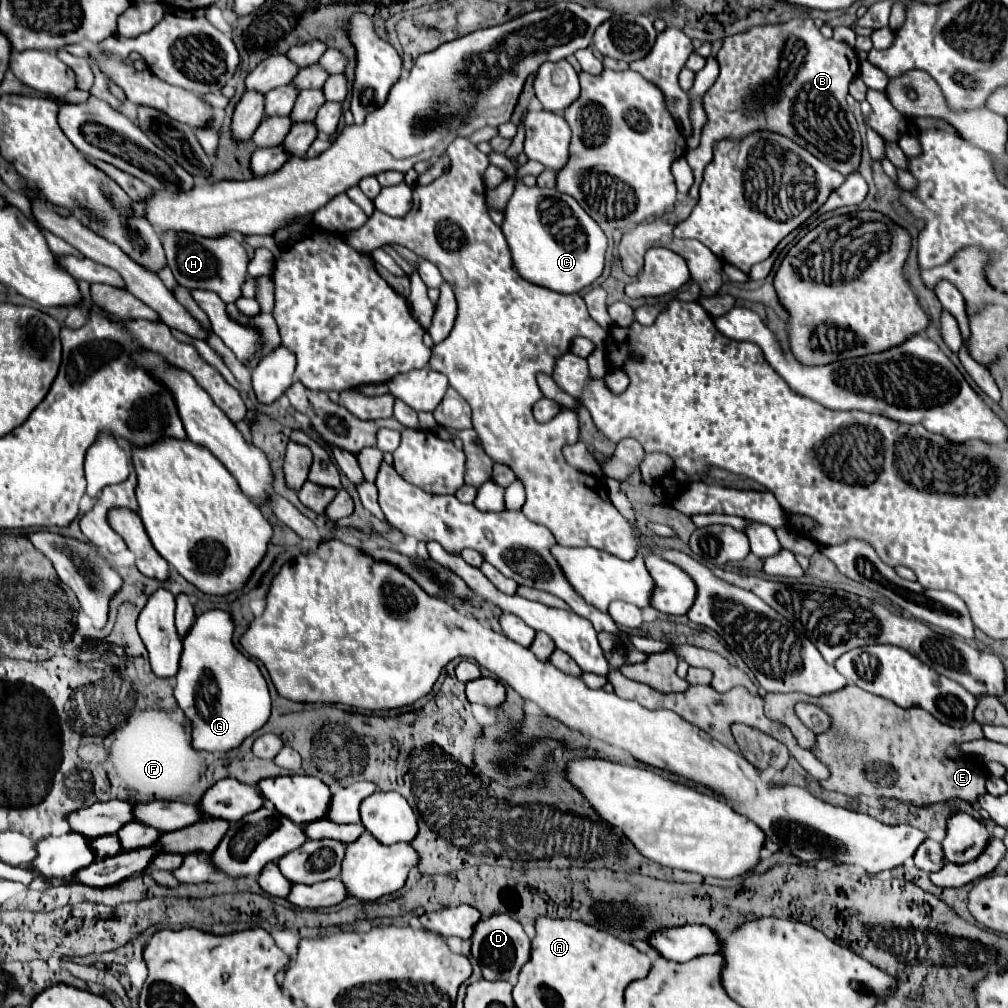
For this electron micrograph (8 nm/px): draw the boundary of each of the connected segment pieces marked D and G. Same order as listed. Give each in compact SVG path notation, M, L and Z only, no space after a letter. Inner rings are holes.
M493 914L491 918L483 918L475 928L471 944L473 944L471 948L473 958L479 962L483 978L487 980L509 980L515 984L519 970L523 968L523 964L529 960L531 954L531 940L523 932L521 924L509 918L507 914ZM497 960L503 960L503 964L497 964Z
M207 610L197 616L193 628L183 638L183 654L181 654L181 668L175 676L175 700L187 720L191 722L191 746L195 750L205 752L227 752L239 748L247 736L257 732L267 720L271 712L271 698L267 690L267 682L259 672L257 664L243 656L233 646L233 620L223 610Z

